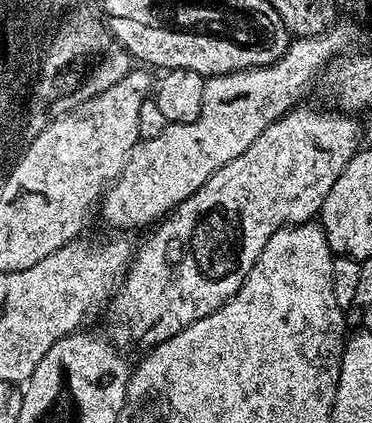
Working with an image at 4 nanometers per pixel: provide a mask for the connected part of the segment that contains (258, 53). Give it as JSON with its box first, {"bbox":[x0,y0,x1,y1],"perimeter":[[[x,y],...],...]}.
{"bbox":[111,27,277,77],"perimeter":[[[116,27],[111,35],[115,42],[120,42],[136,59],[141,59],[149,68],[159,69],[190,69],[194,73],[205,77],[213,75],[229,75],[235,71],[245,71],[251,67],[271,67],[276,62],[277,52],[272,52],[268,47],[243,47],[240,43],[234,43],[233,38],[226,40],[198,39],[196,36],[172,35],[163,31],[140,31],[140,27]]]}

